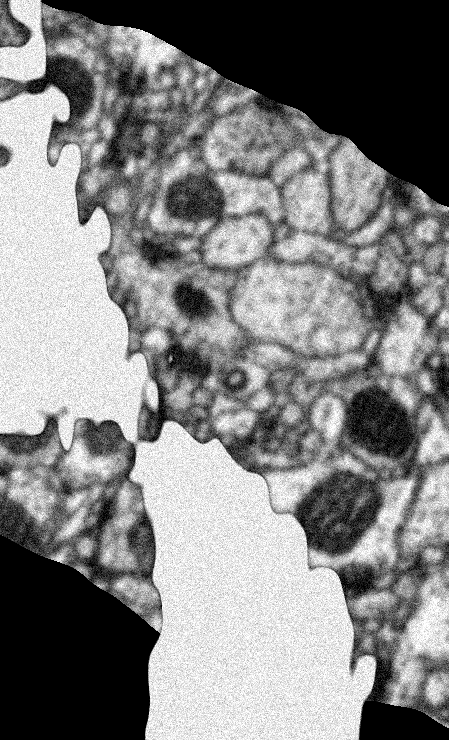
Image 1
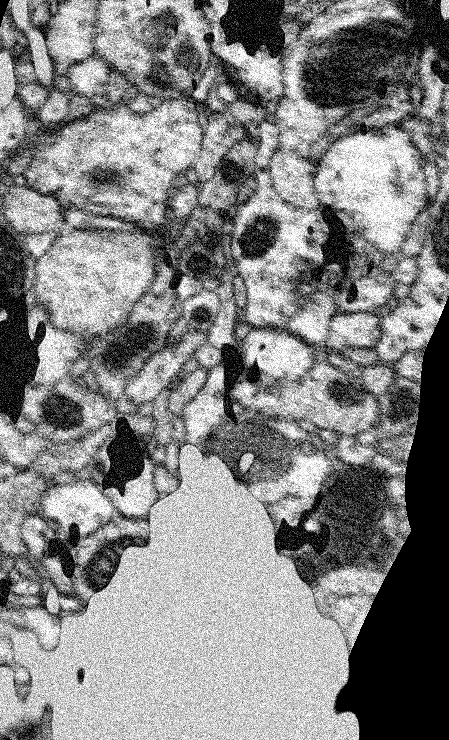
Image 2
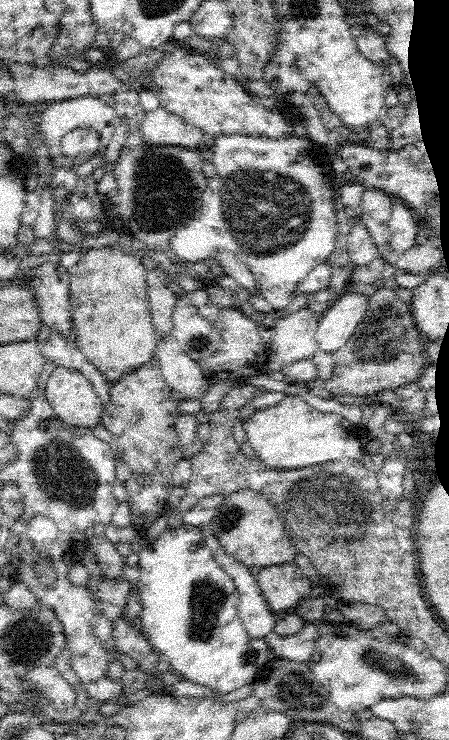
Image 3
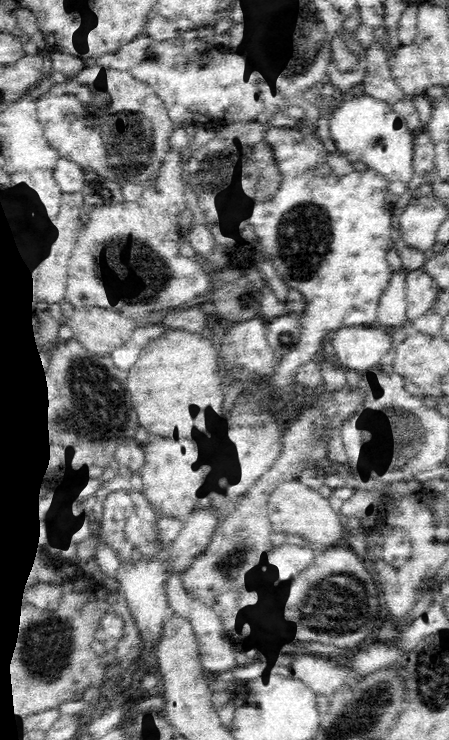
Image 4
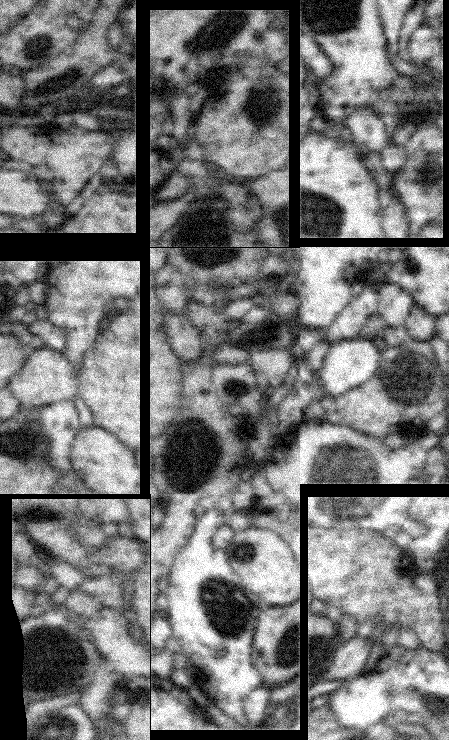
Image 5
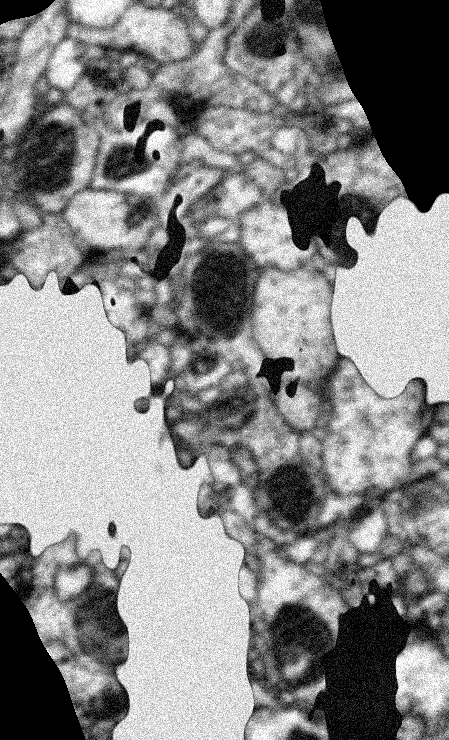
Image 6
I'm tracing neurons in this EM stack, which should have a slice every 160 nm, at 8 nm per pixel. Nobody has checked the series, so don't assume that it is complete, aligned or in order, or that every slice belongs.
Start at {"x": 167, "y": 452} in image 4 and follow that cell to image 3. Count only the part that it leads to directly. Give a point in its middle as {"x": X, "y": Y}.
{"x": 75, "y": 402}

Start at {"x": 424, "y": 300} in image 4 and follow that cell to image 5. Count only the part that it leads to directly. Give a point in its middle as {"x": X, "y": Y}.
{"x": 396, "y": 304}

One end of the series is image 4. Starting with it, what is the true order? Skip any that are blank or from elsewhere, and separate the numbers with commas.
4, 2, 6, 5, 1, 3

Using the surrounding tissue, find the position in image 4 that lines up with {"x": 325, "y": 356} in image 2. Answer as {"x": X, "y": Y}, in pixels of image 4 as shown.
{"x": 411, "y": 319}

